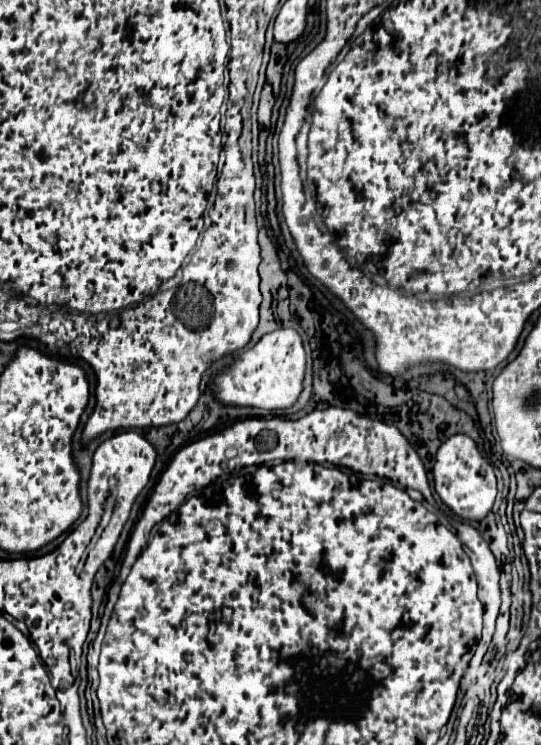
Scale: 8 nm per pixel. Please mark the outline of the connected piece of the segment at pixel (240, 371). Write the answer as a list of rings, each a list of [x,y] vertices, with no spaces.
[[[281,328],[265,334],[251,350],[239,354],[235,362],[225,368],[213,382],[211,390],[223,404],[253,406],[265,410],[291,408],[303,392],[305,378],[305,350],[301,336],[291,328]]]

